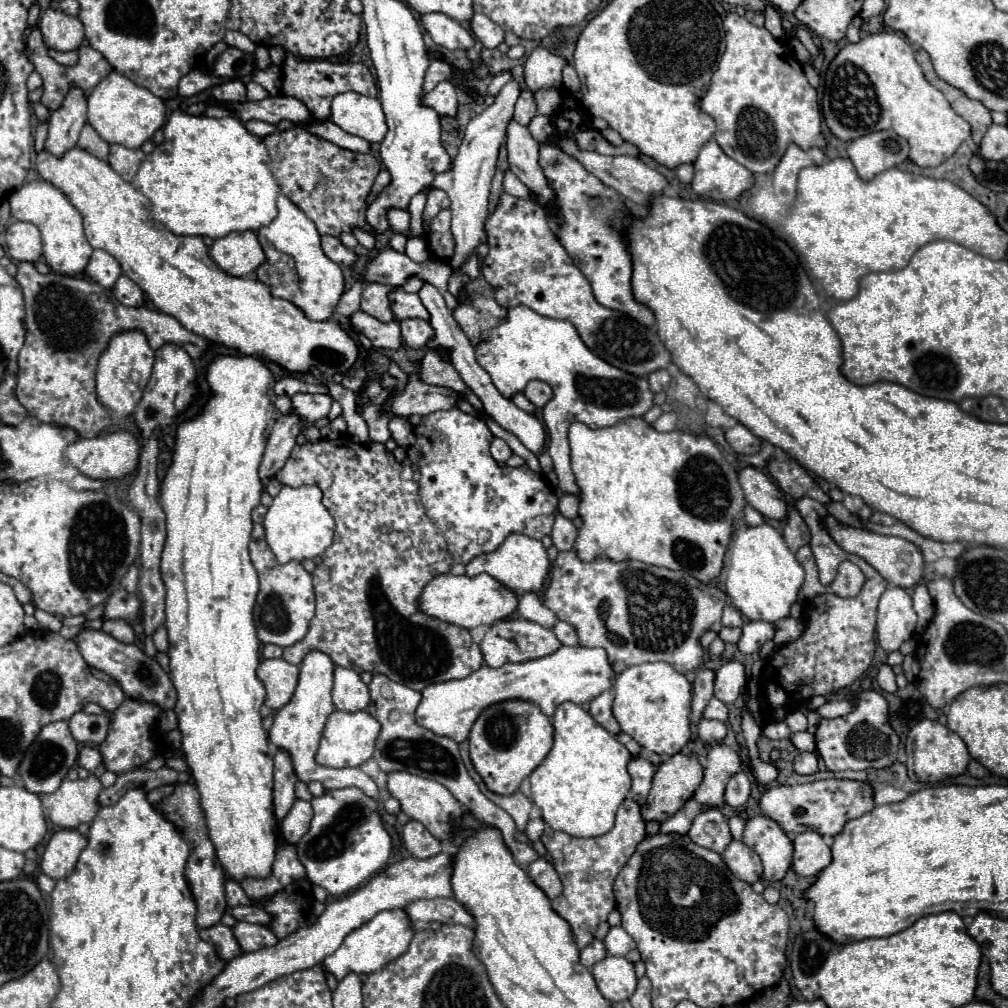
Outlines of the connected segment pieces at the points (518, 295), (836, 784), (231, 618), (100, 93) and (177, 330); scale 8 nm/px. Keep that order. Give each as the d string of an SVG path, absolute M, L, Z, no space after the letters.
M502 194L496 212L486 220L486 234L490 252L482 260L480 270L484 280L494 288L494 298L502 308L528 306L542 316L570 320L582 342L596 356L634 376L648 376L668 366L670 354L654 330L596 302L590 282L558 242L546 212L536 200Z
M793 773L787 783L768 788L760 798L760 808L766 816L776 820L784 832L798 834L816 830L822 836L838 836L848 820L860 818L874 808L874 788L868 782L856 780L816 780L807 784L794 782Z
M216 356L206 378L212 388L212 398L200 416L178 426L172 466L160 486L160 504L168 528L162 552L165 627L170 640L169 674L178 692L174 712L182 734L182 752L200 792L200 804L208 820L208 836L212 836L216 856L226 878L240 882L244 876L268 876L278 844L272 802L272 752L260 716L266 690L256 676L260 640L252 620L252 608L258 594L258 576L248 556L248 542L252 532L252 508L260 504L262 494L258 466L266 446L264 432L268 432L281 414L272 402L274 376L262 360L254 356Z
M112 70L104 80L100 80L100 84L92 90L88 98L88 124L108 144L140 148L146 140L152 140L154 132L162 128L164 122L166 122L164 102L152 92L148 92L146 88L132 84L132 80L118 74L116 70Z
M18 262L16 280L24 292L26 330L28 330L24 348L18 354L16 396L18 396L20 404L40 422L70 426L70 428L78 430L78 434L82 438L94 438L112 424L110 412L100 404L100 400L96 396L94 376L96 376L98 356L106 350L108 340L118 330L142 330L148 336L148 342L152 348L160 348L162 344L170 342L170 344L184 348L192 358L200 358L208 348L208 342L202 336L188 332L174 316L168 316L164 312L158 312L158 310L146 308L146 306L140 306L140 308L122 306L118 300L112 300L110 290L100 288L100 284L96 284L96 282L88 282L84 278L62 276L56 272L40 274L32 262Z

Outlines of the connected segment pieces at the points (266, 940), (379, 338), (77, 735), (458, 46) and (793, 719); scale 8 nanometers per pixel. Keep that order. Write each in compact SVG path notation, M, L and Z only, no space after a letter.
M238 922L234 926L234 936L244 952L268 948L268 946L274 946L278 942L278 938L274 936L274 932L268 926L248 924L248 922Z
M358 310L352 314L352 326L358 332L364 332L370 342L376 348L388 348L388 350L398 350L402 346L402 332L400 332L400 322L380 322L374 316Z
M76 712L68 720L70 732L76 742L80 744L102 744L108 726L110 726L110 716L108 714L86 714L86 712Z
M424 14L422 16L422 24L424 28L430 32L432 40L448 50L470 50L474 46L474 38L472 34L458 24L456 20L448 18L446 14Z
M790 710L790 712L786 712L786 716L784 716L784 722L788 724L788 728L792 730L792 732L802 732L802 730L806 730L806 716L802 714L802 712L798 712L798 710Z

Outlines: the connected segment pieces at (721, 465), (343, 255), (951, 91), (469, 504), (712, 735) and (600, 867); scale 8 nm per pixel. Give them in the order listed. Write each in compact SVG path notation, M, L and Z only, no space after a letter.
M628 418L600 430L590 430L586 424L574 422L568 430L568 440L572 470L582 492L580 518L584 524L574 548L580 560L594 560L596 556L640 560L644 564L686 572L704 584L720 576L734 522L744 514L746 500L736 480L736 470L726 462L714 440L684 432L662 434L652 430L642 418Z
M322 236L322 250L332 262L336 262L340 266L350 266L350 264L356 262L354 250L346 248L340 242L340 238L336 238L336 236Z
M924 50L916 52L916 60L918 60L918 64L920 64L920 68L922 68L924 76L926 76L926 80L946 96L946 100L950 102L952 110L956 114L960 114L964 120L968 120L968 124L972 126L972 138L978 144L982 140L982 136L986 134L986 130L990 128L990 124L992 124L990 110L984 104L980 104L978 100L970 100L962 90L958 90L958 88L950 86L948 82L940 80L936 76L932 64L930 64L930 56Z
M458 408L440 410L422 418L418 426L418 438L408 448L408 458L414 466L420 468L420 490L418 496L426 508L426 514L432 518L436 528L444 534L448 550L454 562L468 564L472 558L494 552L510 534L524 534L536 540L542 540L552 532L556 514L558 514L558 494L546 484L544 476L532 472L526 464L520 468L500 466L490 456L492 432L484 420L464 414Z
M700 720L698 724L698 736L704 740L704 742L718 742L726 736L726 726L724 722L718 722L718 720Z
M626 798L618 812L614 828L598 838L576 838L566 832L558 832L546 828L542 834L542 842L552 856L552 864L564 884L562 894L552 900L552 908L560 914L570 926L576 936L576 944L582 950L586 944L592 942L594 932L600 924L600 918L608 918L608 914L616 908L614 896L614 880L620 868L628 862L628 858L636 852L636 846L646 838L644 822L640 818L640 804L632 798Z

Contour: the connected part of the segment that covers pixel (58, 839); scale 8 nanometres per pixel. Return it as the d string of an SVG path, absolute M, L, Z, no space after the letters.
M58 830L42 854L40 868L46 876L58 880L68 876L76 866L80 852L86 848L86 838L78 830Z

